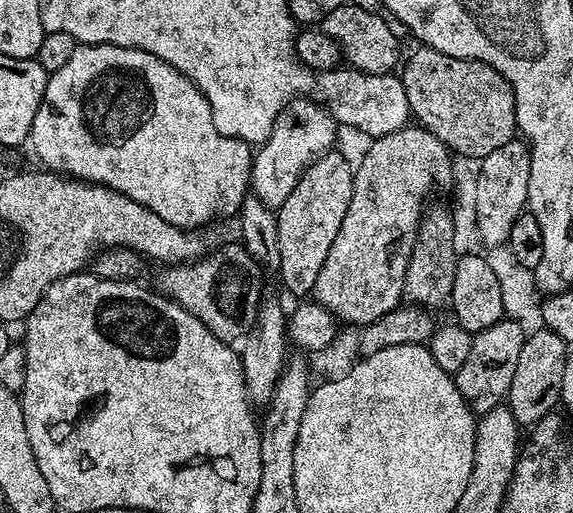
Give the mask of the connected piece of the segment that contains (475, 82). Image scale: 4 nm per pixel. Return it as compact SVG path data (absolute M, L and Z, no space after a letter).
M422 46L401 67L400 77L417 125L430 130L455 155L481 160L488 152L515 141L514 97L500 72L473 58L444 56Z

